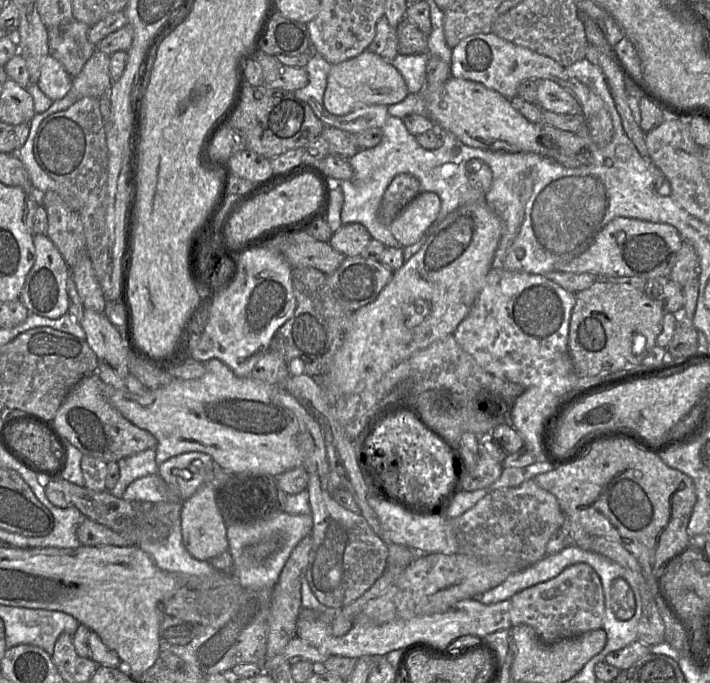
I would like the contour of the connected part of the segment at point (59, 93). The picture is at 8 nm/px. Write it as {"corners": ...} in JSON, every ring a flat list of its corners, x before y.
{"corners":[[49,54,41,61,38,85,52,101,56,101,70,92,72,77,61,62]]}

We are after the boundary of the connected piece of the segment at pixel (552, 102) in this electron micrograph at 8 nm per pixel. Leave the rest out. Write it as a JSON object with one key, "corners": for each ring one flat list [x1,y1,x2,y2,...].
{"corners":[[539,80,536,103,545,111,557,114,579,114,580,104,563,87,552,80]]}

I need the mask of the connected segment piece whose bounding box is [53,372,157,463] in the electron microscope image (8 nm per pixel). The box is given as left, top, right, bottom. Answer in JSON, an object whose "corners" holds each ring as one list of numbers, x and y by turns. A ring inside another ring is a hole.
{"corners":[[96,372,81,379,70,390,53,419,57,431,84,455,106,463,155,449,157,439,132,424,108,402,101,391,101,382]]}

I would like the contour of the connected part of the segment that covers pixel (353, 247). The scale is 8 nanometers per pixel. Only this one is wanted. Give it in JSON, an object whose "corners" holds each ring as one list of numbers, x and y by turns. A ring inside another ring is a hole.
{"corners":[[360,223,343,224,333,232,330,245,344,256,360,255,372,237,365,226]]}

